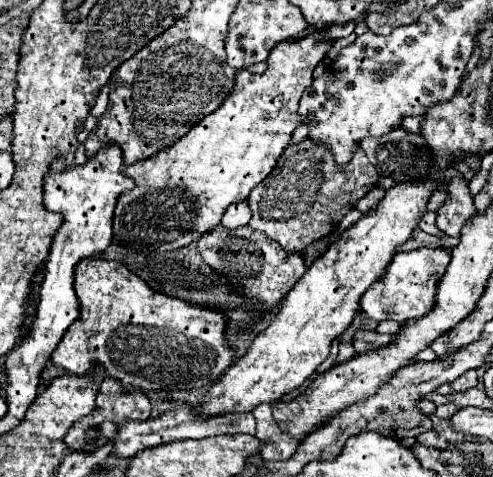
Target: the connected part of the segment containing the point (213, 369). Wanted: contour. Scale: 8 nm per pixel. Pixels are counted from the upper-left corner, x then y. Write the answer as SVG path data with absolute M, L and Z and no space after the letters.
M82 259L74 271L74 291L80 301L80 319L66 331L62 343L52 353L52 363L62 365L68 373L90 373L94 363L102 363L106 371L126 387L138 387L140 391L174 391L174 389L198 389L218 379L232 363L234 351L224 341L224 315L212 309L190 305L182 299L168 297L152 291L140 277L130 273L124 265L104 259Z

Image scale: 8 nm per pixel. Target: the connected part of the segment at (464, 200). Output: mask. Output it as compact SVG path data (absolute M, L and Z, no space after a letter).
M458 175L452 177L448 183L450 197L446 203L436 211L436 225L438 229L446 231L450 237L460 237L460 231L470 219L476 215L476 207L472 203L472 193L468 189L468 181Z

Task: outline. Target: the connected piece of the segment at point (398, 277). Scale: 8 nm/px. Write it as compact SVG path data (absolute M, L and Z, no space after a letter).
M414 249L408 253L396 253L394 259L388 265L386 275L376 281L360 299L360 309L362 313L380 323L384 319L392 321L408 321L414 317L422 317L430 307L434 305L434 291L436 283L442 279L446 267L448 267L448 253L442 249Z

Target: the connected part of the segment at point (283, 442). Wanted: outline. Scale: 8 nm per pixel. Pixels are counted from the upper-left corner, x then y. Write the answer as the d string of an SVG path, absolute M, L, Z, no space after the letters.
M262 403L252 409L252 415L256 419L256 437L262 441L260 455L266 461L286 461L288 457L294 455L298 441L282 433L272 419L270 405Z

